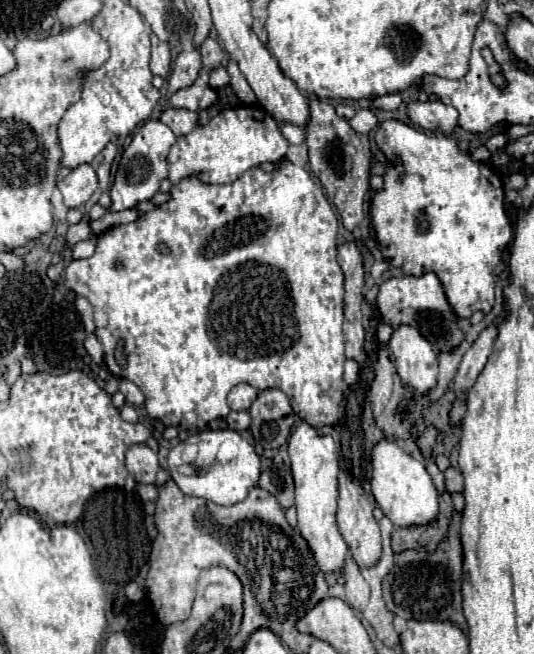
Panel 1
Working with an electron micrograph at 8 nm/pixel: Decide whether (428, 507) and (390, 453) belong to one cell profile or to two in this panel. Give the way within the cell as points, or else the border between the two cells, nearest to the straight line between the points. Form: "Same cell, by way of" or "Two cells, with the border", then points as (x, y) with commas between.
Same cell, by way of (415, 486), (405, 478)

